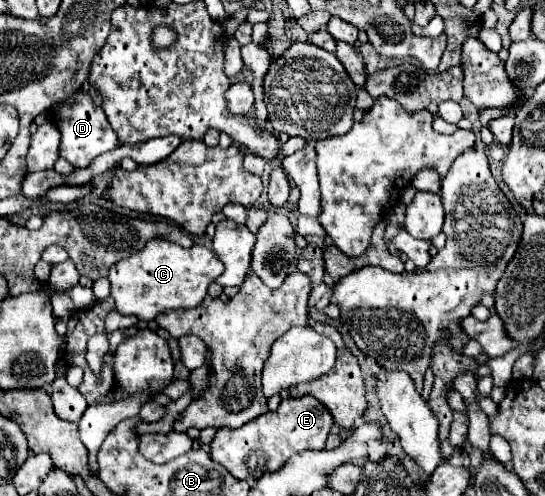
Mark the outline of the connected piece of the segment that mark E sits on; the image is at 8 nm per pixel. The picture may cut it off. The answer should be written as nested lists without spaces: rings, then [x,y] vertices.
[[[312,396],[284,398],[276,412],[266,412],[260,418],[254,418],[252,422],[246,422],[244,426],[236,428],[236,430],[218,430],[216,438],[210,444],[210,456],[212,456],[214,462],[222,464],[234,478],[238,478],[238,480],[258,480],[264,472],[280,470],[290,460],[290,456],[294,456],[298,452],[324,450],[326,436],[328,436],[332,424],[334,424],[332,414],[316,398],[312,398]]]

